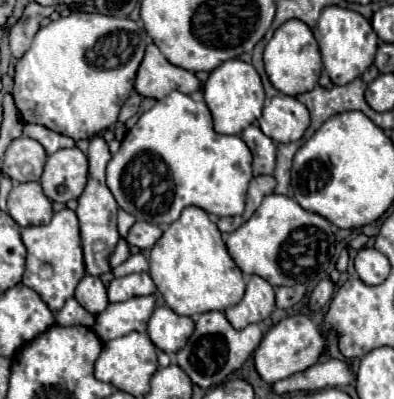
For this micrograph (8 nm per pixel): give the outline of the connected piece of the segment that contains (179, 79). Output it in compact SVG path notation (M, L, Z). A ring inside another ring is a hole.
M149 45L145 51L145 59L137 71L135 89L143 97L161 99L169 95L171 91L181 93L193 93L201 89L201 81L195 73L181 69L177 65L171 65L163 53L157 49L157 45Z

